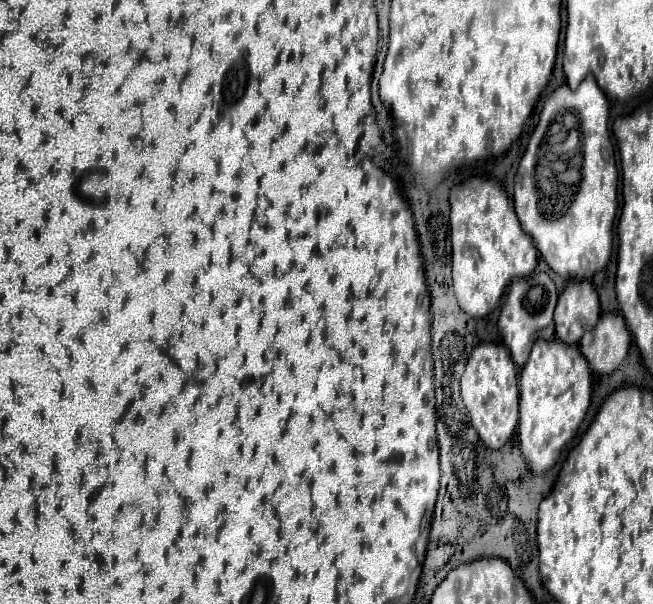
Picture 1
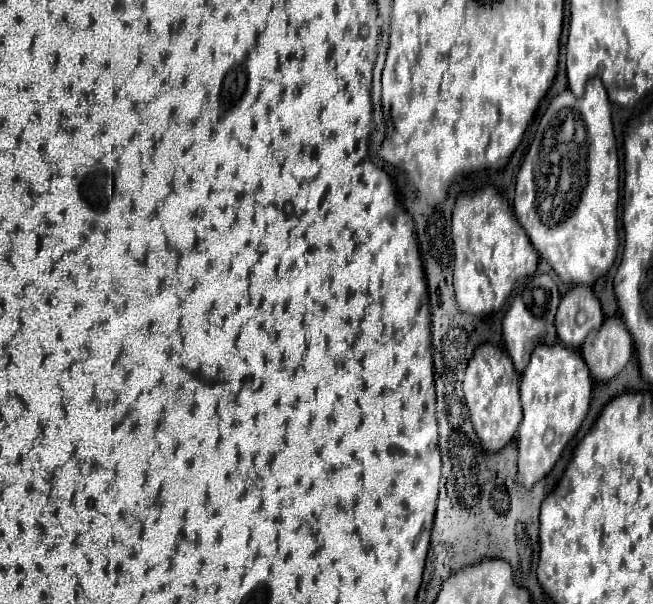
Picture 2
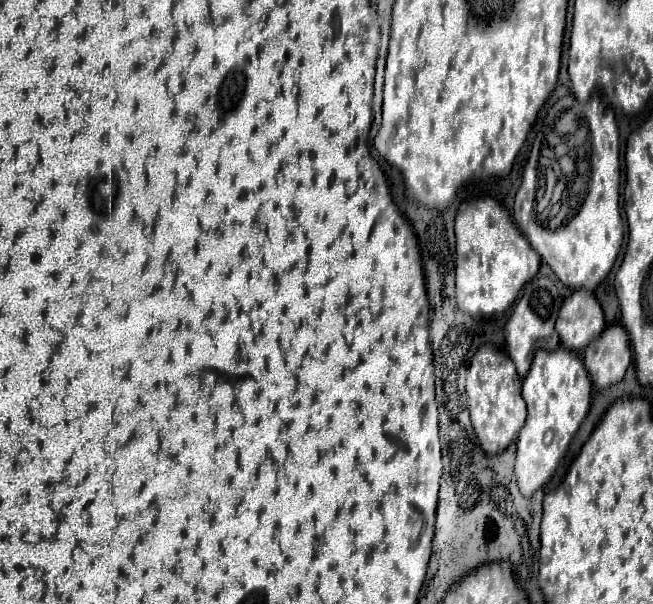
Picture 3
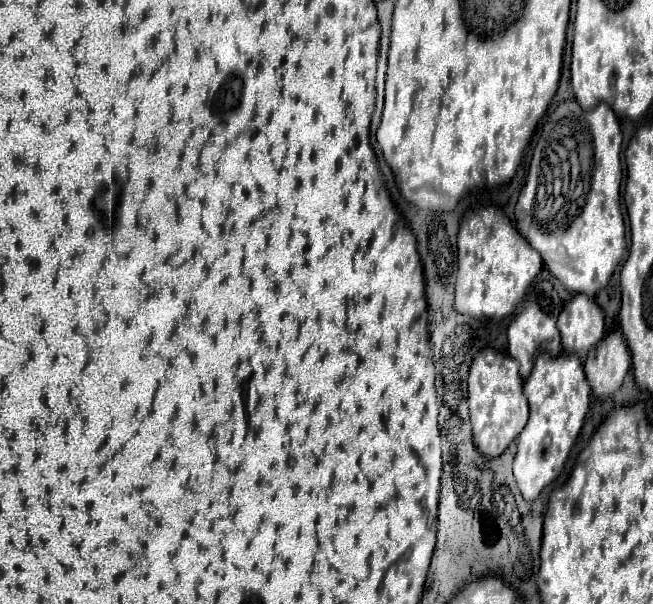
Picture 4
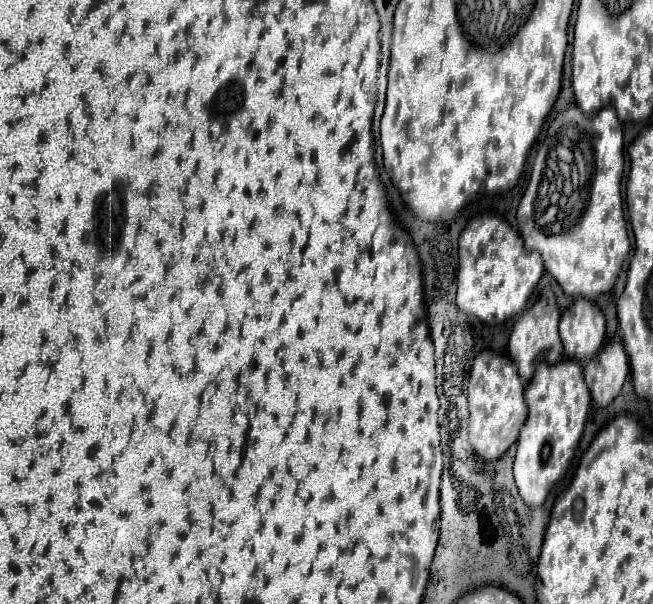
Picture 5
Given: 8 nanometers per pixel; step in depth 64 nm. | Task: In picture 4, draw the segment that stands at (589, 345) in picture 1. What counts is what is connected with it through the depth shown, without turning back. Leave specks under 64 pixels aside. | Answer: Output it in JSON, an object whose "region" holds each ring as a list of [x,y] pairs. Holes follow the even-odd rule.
{"region":[[[612,330],[588,352],[588,358],[584,362],[584,372],[588,378],[588,384],[598,398],[606,398],[614,394],[630,370],[630,352],[626,346],[626,340],[620,330]]]}

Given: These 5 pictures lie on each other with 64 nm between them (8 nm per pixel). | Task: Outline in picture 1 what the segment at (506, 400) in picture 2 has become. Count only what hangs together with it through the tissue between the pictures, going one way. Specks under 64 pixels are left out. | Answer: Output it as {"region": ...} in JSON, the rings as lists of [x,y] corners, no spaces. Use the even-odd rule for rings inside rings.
{"region":[[[496,342],[478,344],[468,358],[466,370],[460,380],[460,394],[470,414],[470,424],[488,448],[502,448],[514,434],[519,422],[519,390],[516,368],[508,356],[508,348]]]}

